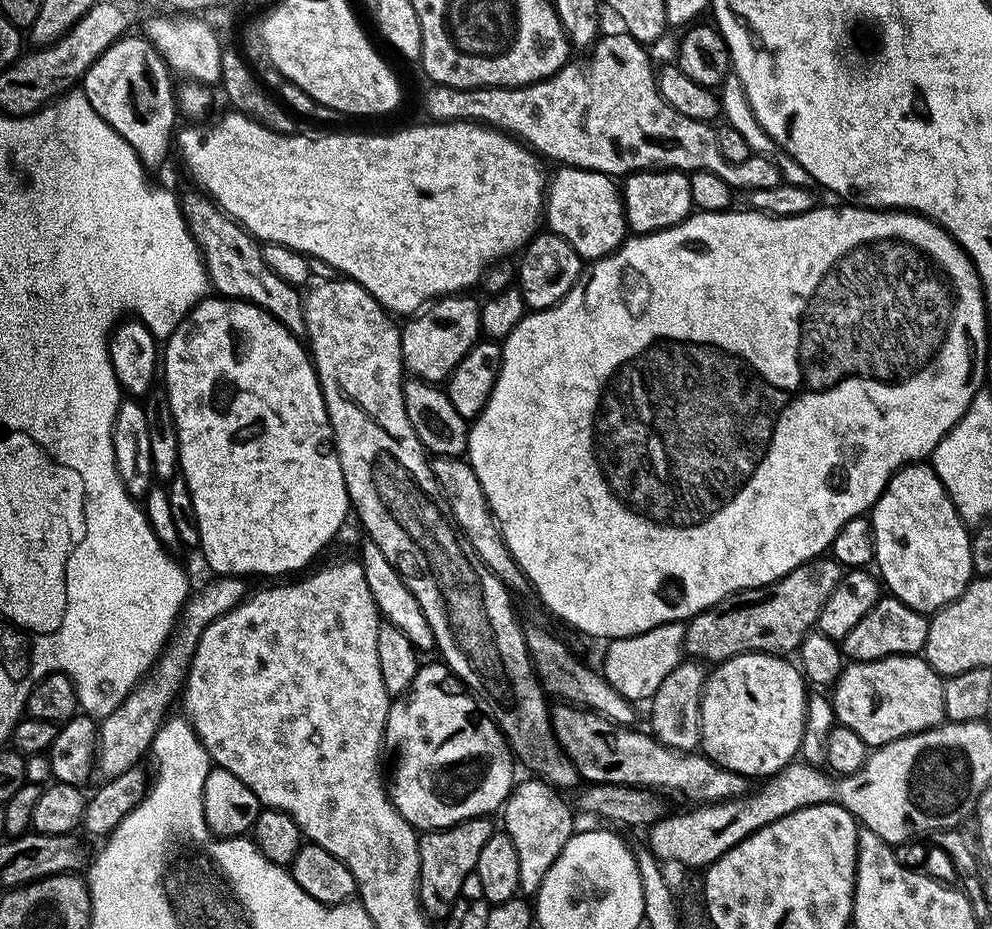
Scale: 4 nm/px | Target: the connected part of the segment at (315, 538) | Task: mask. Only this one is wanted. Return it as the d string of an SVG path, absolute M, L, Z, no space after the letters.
M205 298L192 309L190 318L183 320L176 327L174 334L169 336L162 348L162 384L166 389L166 395L170 410L173 414L173 421L176 423L177 438L180 443L180 460L179 471L182 473L184 480L188 483L188 489L192 495L194 502L194 514L198 518L198 530L200 531L199 551L204 551L204 560L213 568L217 577L238 576L243 578L251 578L250 576L280 576L276 578L284 578L287 572L296 572L299 568L304 568L336 535L340 532L340 527L344 524L344 519L350 516L350 501L348 491L346 490L346 482L342 474L342 466L340 459L336 453L336 446L332 439L332 428L328 424L328 411L326 410L326 402L324 401L324 391L320 388L320 377L316 375L316 365L313 364L309 349L302 343L301 337L296 336L290 330L286 330L286 326L282 326L271 314L261 310L257 304L249 304L247 300L234 300L231 298Z

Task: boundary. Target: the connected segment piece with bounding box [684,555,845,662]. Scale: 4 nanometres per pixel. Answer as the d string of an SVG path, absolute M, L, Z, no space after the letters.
M827 555L817 556L807 564L799 564L790 574L761 588L743 588L719 600L687 621L684 652L700 662L719 662L747 652L765 652L787 657L799 649L801 642L817 627L826 598L834 594L834 586L845 569Z

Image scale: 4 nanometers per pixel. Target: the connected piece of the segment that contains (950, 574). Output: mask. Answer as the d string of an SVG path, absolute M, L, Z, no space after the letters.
M917 462L899 468L884 487L884 493L876 499L876 505L870 509L870 519L876 551L874 564L875 567L880 567L879 579L893 597L914 611L923 614L939 611L958 599L974 579L969 525L961 520L954 502L948 497L948 491L942 486L931 463Z

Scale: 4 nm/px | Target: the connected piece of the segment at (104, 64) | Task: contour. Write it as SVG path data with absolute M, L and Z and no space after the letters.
M125 34L108 47L90 66L82 81L82 91L98 114L138 154L144 167L160 168L174 144L178 117L177 93L172 90L173 73L159 50L143 35Z

